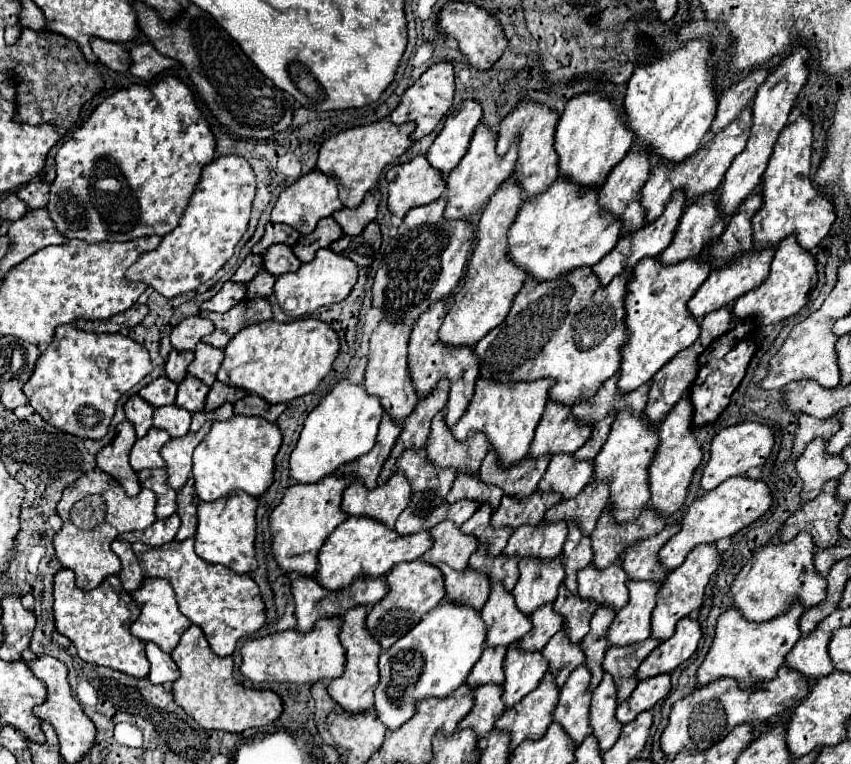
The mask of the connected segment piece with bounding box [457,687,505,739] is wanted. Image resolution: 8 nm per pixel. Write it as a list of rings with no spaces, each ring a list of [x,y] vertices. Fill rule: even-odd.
[[[477,687],[473,689],[473,707],[457,725],[457,729],[473,729],[477,739],[483,739],[491,733],[493,723],[503,711],[501,687]]]

